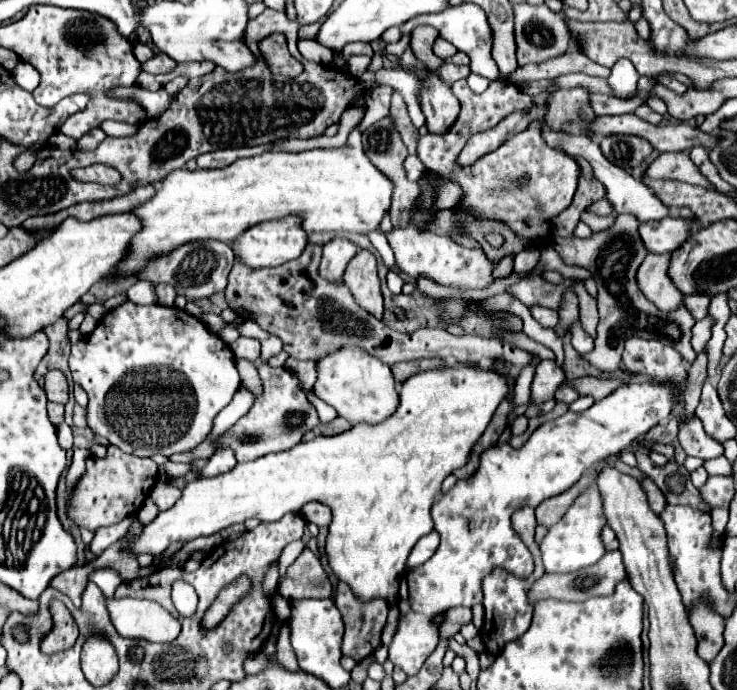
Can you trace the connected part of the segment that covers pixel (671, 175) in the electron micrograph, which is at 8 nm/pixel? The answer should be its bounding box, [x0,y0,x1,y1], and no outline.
[645,150,714,190]

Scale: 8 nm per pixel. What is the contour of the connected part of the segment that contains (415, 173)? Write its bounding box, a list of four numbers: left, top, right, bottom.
[405,156,423,180]

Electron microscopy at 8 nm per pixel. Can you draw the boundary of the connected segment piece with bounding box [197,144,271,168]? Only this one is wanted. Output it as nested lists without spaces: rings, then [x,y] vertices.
[[[271,144],[265,146],[253,146],[253,148],[229,148],[229,150],[215,150],[215,152],[207,152],[201,154],[197,158],[197,166],[199,168],[225,168],[231,162],[239,160],[239,158],[247,158],[247,156],[255,156],[261,152],[271,150]]]

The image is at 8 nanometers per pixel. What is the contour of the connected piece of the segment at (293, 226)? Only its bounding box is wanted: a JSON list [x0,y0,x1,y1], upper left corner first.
[233,216,307,268]

